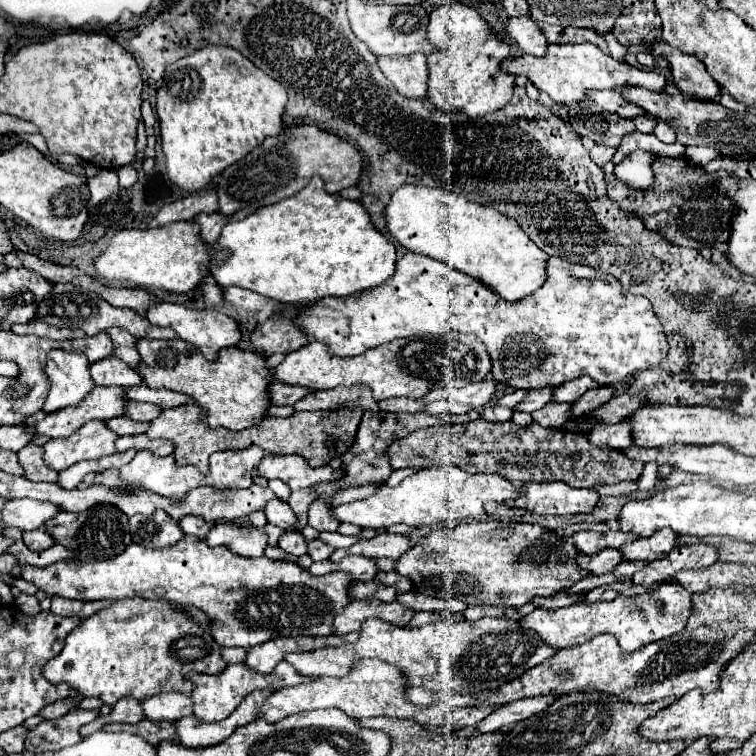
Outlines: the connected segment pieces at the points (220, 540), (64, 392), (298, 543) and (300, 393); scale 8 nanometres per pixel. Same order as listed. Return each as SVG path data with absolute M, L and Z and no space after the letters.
M234 521L214 525L206 537L208 545L228 545L230 551L244 557L262 557L268 545L268 535L264 529L252 525L238 525Z
M62 349L50 351L44 367L44 373L50 381L50 391L42 411L52 413L62 407L78 405L82 397L86 397L94 387L88 365L90 361L86 361L82 353L66 353Z
M286 531L280 539L278 539L278 547L284 549L286 553L292 555L304 555L306 553L306 539L300 531Z
M274 381L270 385L270 399L272 399L272 405L294 405L296 401L300 401L302 397L310 395L312 391L310 389L304 389L304 387L294 387L294 385L282 385L280 381Z

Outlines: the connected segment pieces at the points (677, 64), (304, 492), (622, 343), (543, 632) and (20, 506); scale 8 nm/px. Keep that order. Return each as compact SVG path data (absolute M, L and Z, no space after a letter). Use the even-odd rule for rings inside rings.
M664 41L650 45L656 57L666 57L670 63L670 73L674 85L688 97L698 97L700 101L714 101L720 97L720 85L710 77L702 61L692 55L686 55Z
M304 488L291 493L288 504L298 517L298 523L307 525L309 506L316 499L318 499L318 494L311 488Z
M406 253L396 261L396 273L390 285L384 283L376 289L354 293L346 299L326 297L312 305L306 305L296 317L300 329L312 339L322 341L330 347L332 355L354 357L366 349L390 343L400 337L422 337L422 335L446 335L450 331L474 333L482 339L488 353L492 355L492 377L498 383L514 385L516 389L536 389L542 385L562 385L582 375L592 377L600 385L616 385L634 375L660 363L668 353L666 333L658 321L650 301L646 297L630 295L622 289L614 275L602 273L588 265L574 265L560 257L550 257L548 279L532 295L522 301L504 301L480 281L456 273L446 263L428 259L424 255Z
M662 585L656 591L648 591L636 597L620 595L614 601L576 603L576 605L554 609L554 611L536 609L530 615L522 617L520 625L524 629L536 631L548 645L556 649L580 645L600 633L612 633L618 639L620 647L626 653L630 653L652 641L660 641L664 637L680 633L686 627L686 621L690 617L690 609L692 609L690 597L692 595L686 593L686 589L682 589L680 585Z
M8 501L2 509L2 521L6 525L18 527L20 531L40 529L50 517L58 515L58 505L50 505L46 501Z

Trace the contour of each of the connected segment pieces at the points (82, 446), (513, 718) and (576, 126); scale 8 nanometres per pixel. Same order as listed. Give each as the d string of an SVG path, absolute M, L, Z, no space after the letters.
M88 421L74 435L48 441L44 445L44 461L48 467L62 471L78 461L100 459L116 453L116 439L118 435L110 433L104 421Z
M528 697L526 701L514 701L502 705L498 711L490 713L484 721L476 725L478 733L492 733L492 731L502 731L512 727L514 723L532 717L536 713L542 713L544 709L550 707L558 697Z
M582 101L570 107L568 123L574 131L580 133L580 137L588 137L598 145L608 145L608 147L618 147L624 135L636 131L630 119L606 113L604 109L598 109L594 101Z

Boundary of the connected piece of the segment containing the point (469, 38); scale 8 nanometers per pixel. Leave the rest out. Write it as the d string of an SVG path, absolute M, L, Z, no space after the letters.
M450 1L440 5L430 13L428 23L428 39L436 47L432 55L428 55L428 101L444 111L464 111L470 117L480 117L508 105L514 89L514 75L508 75L500 69L500 63L510 55L510 45L500 39L492 27L480 17L474 7L468 7L458 1Z

